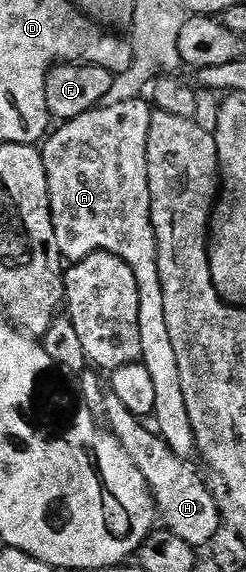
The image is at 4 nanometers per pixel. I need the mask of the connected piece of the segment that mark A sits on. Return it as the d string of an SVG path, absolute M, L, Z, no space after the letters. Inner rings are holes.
M139 99L129 101L128 103L116 103L115 105L101 104L96 109L89 109L84 115L80 115L76 119L59 124L45 138L44 144L41 146L42 163L41 172L46 172L46 193L50 196L48 207L52 211L52 223L56 231L56 243L60 247L63 258L67 262L80 262L93 253L113 253L120 260L130 257L130 253L134 253L134 265L131 267L135 273L136 283L139 285L139 325L140 325L140 343L142 344L141 364L148 367L148 375L152 375L152 384L156 390L156 407L152 414L153 420L158 420L156 424L157 432L162 440L168 443L168 447L183 459L190 459L195 456L196 446L194 444L194 432L192 431L192 423L188 419L188 407L184 403L184 391L180 387L180 371L176 363L176 351L172 351L172 343L168 339L168 323L164 323L164 291L160 283L160 275L154 277L154 268L158 266L158 245L146 245L146 241L150 241L150 236L154 233L142 233L142 229L134 229L134 233L126 233L126 229L122 229L122 225L142 225L142 221L146 221L146 196L150 194L152 187L148 183L148 167L146 166L146 144L148 143L148 131L150 130L150 118L152 116L152 105L149 100ZM126 241L134 241L134 249L126 249Z

